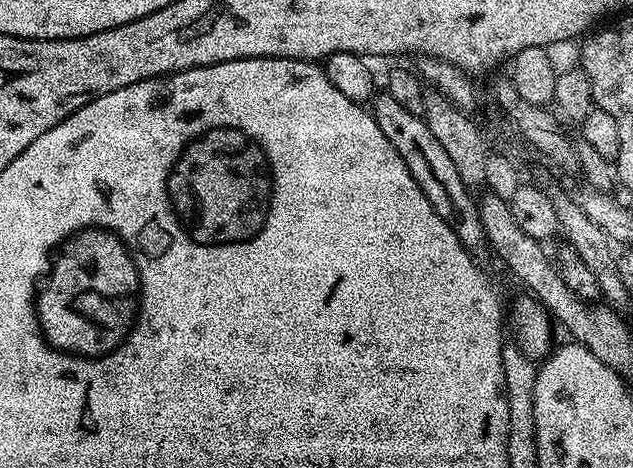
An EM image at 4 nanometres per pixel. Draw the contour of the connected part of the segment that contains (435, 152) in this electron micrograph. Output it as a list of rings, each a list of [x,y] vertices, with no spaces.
[[[379,93],[372,102],[372,113],[380,132],[388,136],[388,144],[396,148],[400,160],[408,164],[408,172],[412,172],[412,180],[428,196],[428,204],[436,208],[436,212],[456,232],[456,236],[467,248],[483,245],[484,233],[482,221],[478,215],[478,205],[476,198],[473,198],[471,187],[460,180],[460,172],[456,172],[456,164],[452,164],[448,152],[444,152],[444,147],[440,145],[440,140],[432,136],[432,128],[428,128],[425,117],[420,114],[408,112],[408,108],[401,106],[390,94]]]

